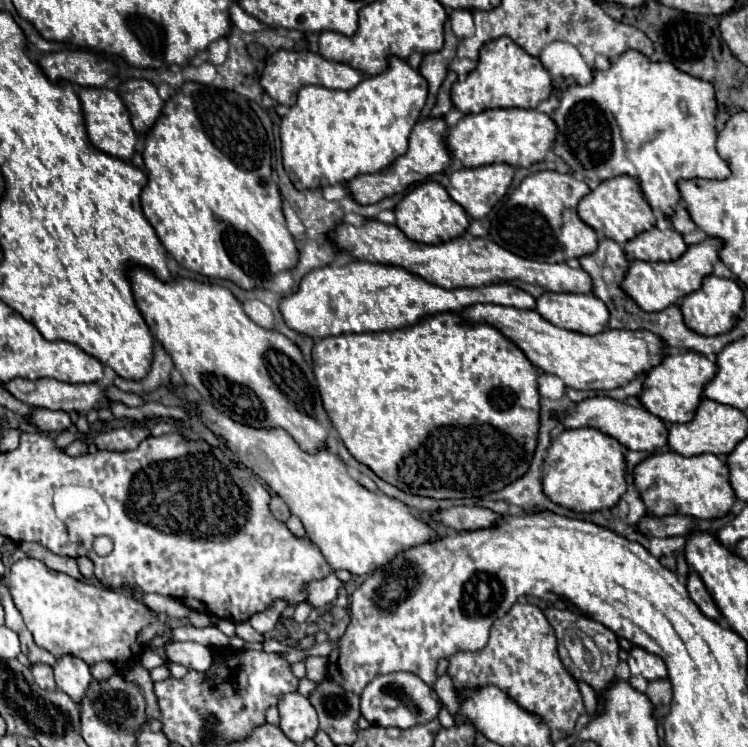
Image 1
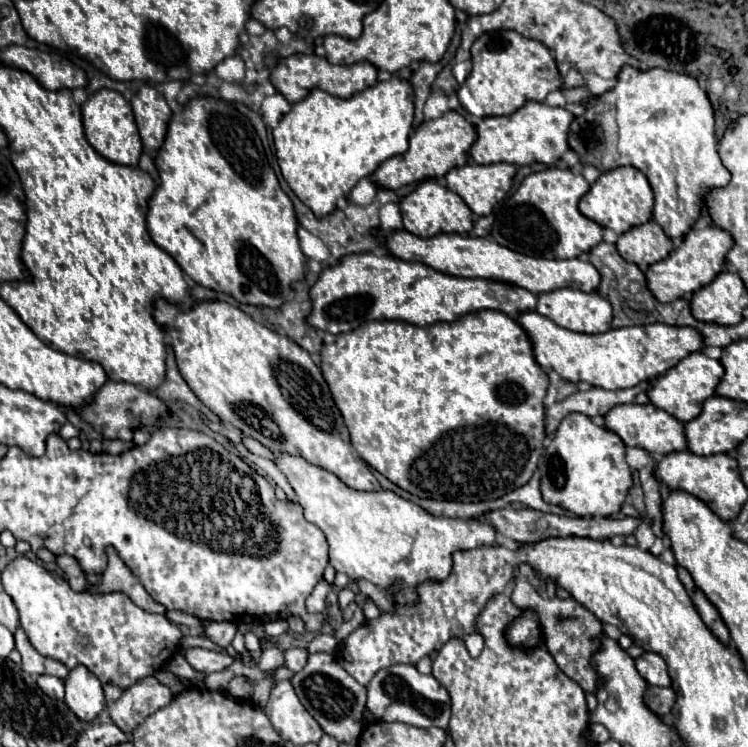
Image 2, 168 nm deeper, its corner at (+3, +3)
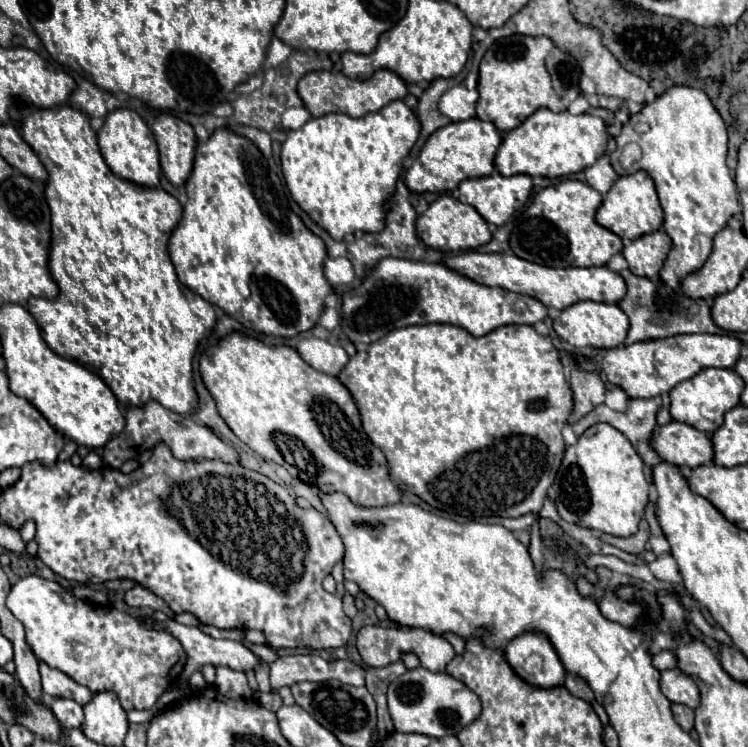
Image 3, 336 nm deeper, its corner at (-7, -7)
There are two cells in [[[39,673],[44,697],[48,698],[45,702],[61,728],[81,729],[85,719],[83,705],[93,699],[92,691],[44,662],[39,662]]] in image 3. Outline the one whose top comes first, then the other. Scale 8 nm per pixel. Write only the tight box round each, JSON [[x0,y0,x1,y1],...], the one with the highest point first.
[[39,662,93,706],[45,696,85,729]]

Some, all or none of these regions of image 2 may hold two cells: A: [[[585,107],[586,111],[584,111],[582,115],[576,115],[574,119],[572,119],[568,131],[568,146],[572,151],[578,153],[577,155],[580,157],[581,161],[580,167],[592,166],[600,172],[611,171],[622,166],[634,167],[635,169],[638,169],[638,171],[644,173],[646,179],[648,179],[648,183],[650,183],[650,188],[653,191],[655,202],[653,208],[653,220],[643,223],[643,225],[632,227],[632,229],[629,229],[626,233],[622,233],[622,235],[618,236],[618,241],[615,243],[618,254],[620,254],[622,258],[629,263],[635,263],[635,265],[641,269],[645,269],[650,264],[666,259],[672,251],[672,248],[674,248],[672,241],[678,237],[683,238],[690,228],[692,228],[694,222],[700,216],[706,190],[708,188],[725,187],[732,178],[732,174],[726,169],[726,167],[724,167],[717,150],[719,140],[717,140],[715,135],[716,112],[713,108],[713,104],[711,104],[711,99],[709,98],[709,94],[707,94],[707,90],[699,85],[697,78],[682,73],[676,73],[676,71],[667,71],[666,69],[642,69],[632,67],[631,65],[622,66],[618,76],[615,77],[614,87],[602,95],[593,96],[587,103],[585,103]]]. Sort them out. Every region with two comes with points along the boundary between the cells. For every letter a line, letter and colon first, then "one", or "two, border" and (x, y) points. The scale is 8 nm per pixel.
A: two, border (652, 220), (663, 230), (673, 239)

